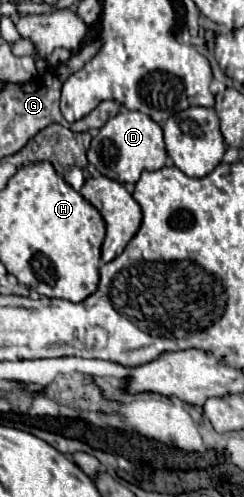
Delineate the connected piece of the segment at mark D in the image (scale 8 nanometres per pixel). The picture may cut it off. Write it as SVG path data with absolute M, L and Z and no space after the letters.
M122 110L110 118L92 138L88 148L88 162L108 178L114 178L122 184L136 182L144 170L160 170L166 162L166 146L162 138L162 128L146 114L134 110Z

